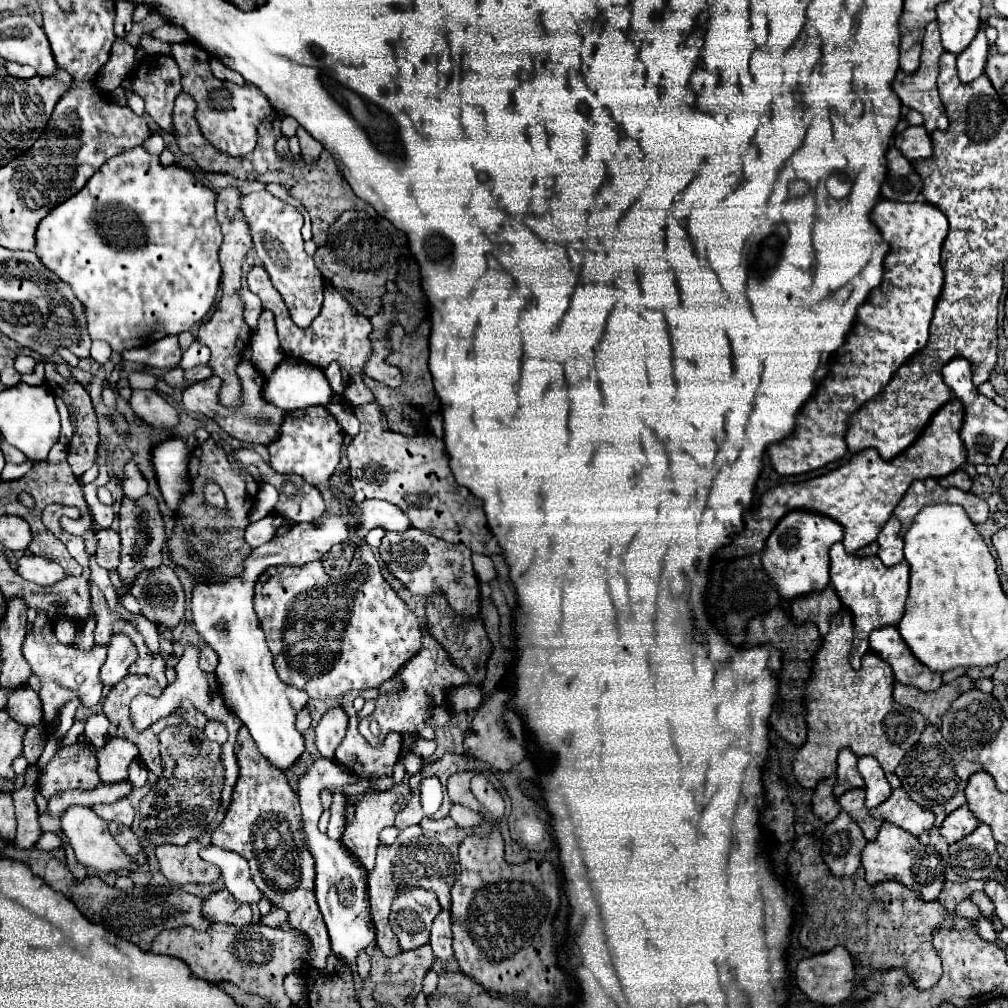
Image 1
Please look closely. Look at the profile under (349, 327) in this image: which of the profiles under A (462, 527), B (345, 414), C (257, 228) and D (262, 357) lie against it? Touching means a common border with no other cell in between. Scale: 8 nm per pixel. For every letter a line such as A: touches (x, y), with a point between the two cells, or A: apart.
A: touches (364, 404)
B: touches (347, 404)
C: touches (285, 303)
D: touches (276, 331)

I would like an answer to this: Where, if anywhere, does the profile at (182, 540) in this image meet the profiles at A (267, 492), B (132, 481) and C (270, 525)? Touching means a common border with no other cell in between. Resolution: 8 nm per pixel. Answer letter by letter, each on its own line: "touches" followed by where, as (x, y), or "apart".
A: touches (253, 503)
B: apart
C: touches (245, 537)

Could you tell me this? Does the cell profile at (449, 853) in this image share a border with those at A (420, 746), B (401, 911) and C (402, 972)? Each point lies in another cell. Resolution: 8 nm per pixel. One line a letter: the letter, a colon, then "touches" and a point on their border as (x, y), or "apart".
A: apart
B: touches (391, 905)
C: touches (388, 956)

